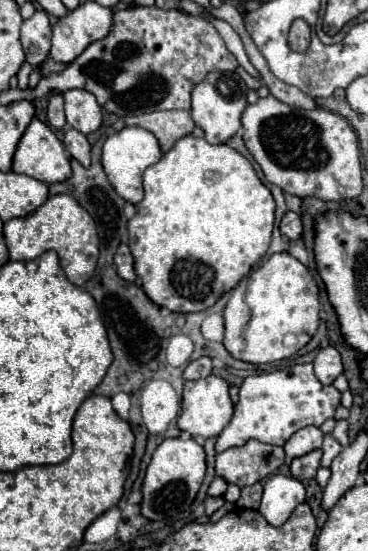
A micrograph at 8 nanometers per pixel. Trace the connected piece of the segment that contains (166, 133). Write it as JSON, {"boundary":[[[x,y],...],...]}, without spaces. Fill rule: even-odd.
{"boundary":[[[160,110],[138,116],[124,116],[116,122],[116,126],[118,130],[124,126],[140,126],[158,138],[162,152],[168,152],[176,140],[186,134],[192,134],[196,124],[188,110]]]}

